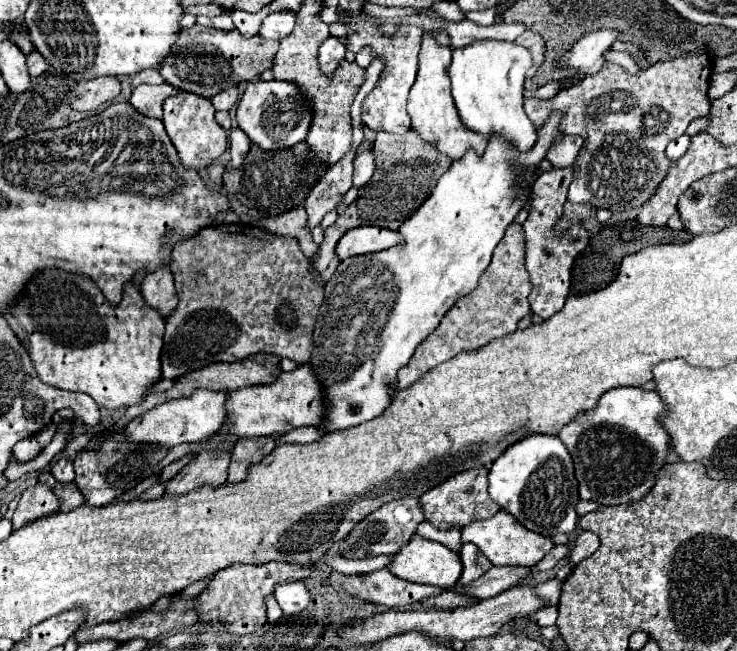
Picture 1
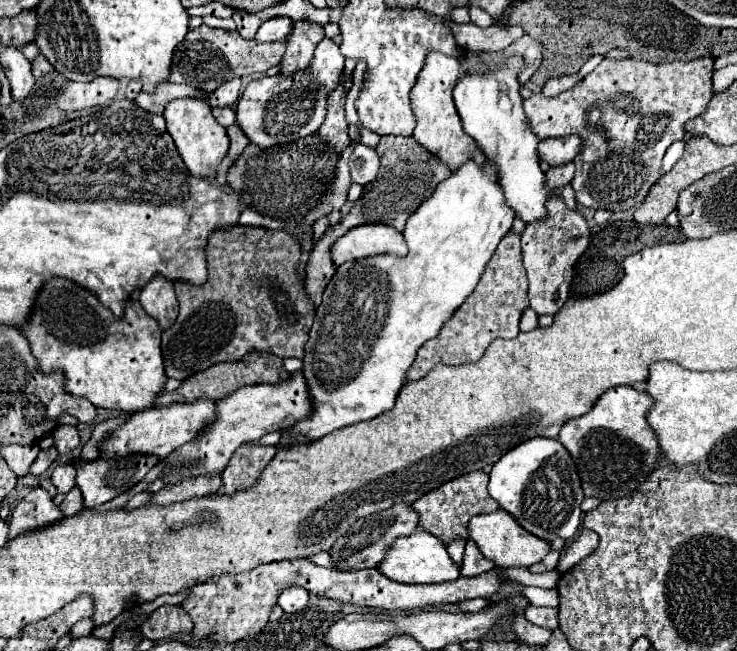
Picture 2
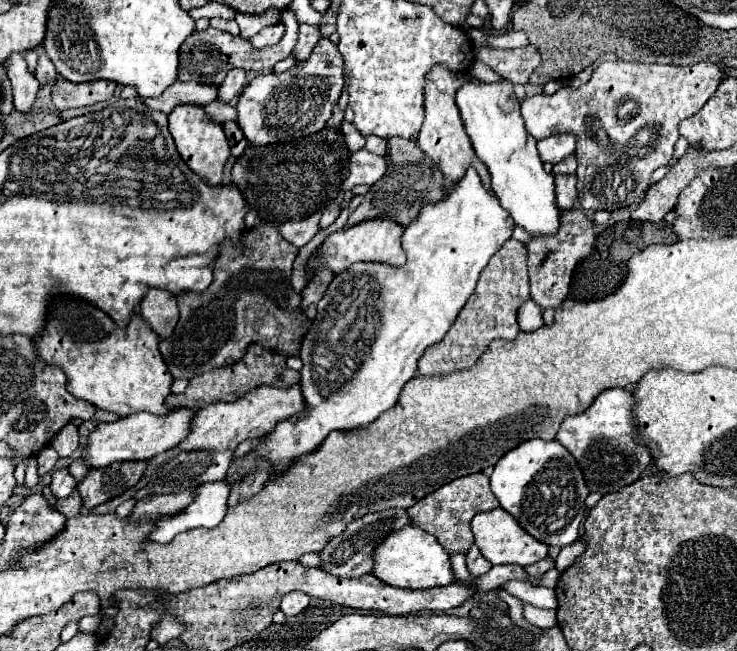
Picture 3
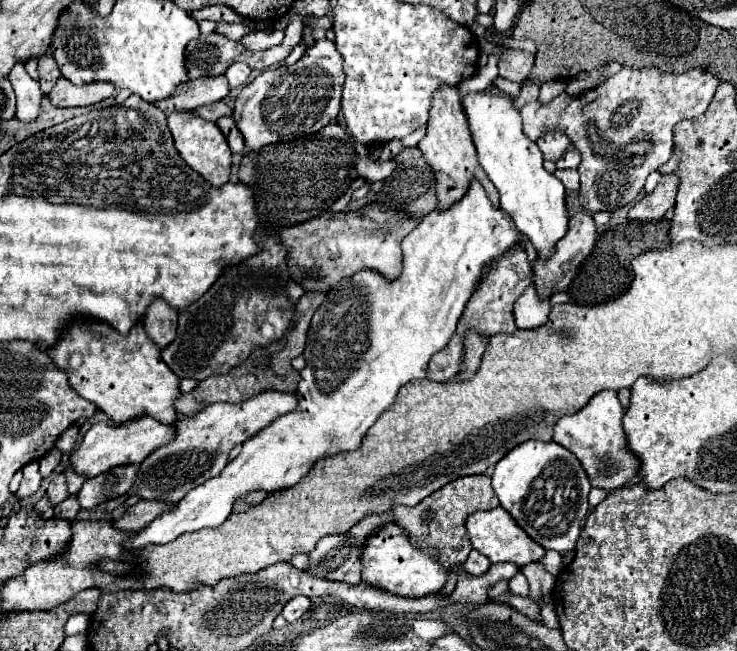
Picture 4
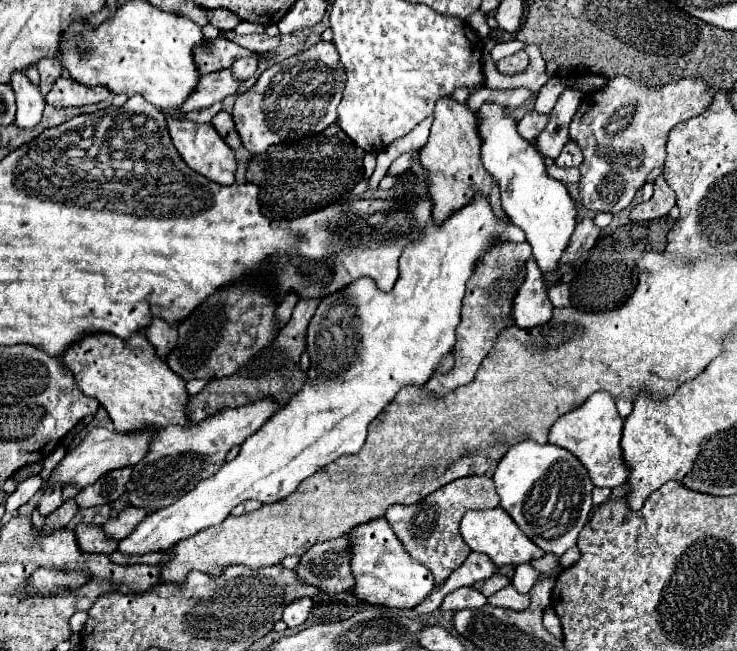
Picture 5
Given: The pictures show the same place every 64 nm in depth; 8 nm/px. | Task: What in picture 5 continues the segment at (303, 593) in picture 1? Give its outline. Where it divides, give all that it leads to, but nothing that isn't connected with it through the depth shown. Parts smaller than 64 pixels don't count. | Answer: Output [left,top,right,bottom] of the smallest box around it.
[282,598,312,628]

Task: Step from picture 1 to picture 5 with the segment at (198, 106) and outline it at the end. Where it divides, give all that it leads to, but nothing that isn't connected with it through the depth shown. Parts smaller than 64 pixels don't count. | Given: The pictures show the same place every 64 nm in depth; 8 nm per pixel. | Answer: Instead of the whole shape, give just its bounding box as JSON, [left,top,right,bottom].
[168,118,238,184]

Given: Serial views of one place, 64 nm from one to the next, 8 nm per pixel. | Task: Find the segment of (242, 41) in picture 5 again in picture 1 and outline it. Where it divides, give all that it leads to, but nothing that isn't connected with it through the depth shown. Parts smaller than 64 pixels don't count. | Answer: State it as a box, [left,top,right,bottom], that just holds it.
[258,10,296,40]

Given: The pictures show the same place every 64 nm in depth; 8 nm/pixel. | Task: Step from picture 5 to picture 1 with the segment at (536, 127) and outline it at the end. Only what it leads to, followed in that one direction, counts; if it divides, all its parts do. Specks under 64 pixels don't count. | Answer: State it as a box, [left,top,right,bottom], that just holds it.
[524,54,712,212]

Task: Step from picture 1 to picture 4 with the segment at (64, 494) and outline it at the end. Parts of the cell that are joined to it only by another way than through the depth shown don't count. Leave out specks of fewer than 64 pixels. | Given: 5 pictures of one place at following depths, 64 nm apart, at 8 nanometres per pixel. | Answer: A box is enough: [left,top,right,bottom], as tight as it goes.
[54,496,80,522]

